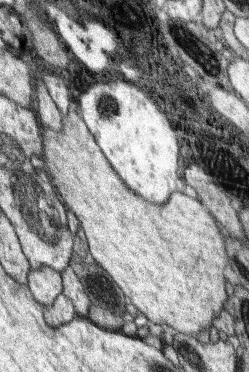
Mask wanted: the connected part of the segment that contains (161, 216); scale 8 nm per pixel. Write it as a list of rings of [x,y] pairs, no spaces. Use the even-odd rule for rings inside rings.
[[[73,97],[69,102],[67,115],[62,115],[61,132],[42,126],[43,155],[34,156],[34,166],[47,171],[51,176],[55,189],[63,196],[63,201],[71,208],[80,227],[84,229],[89,253],[94,261],[109,273],[109,277],[138,311],[157,325],[169,325],[175,331],[197,337],[203,329],[210,329],[213,318],[221,313],[227,301],[225,269],[229,267],[229,256],[221,231],[209,213],[210,208],[199,199],[187,197],[183,193],[171,195],[169,203],[165,205],[147,203],[147,200],[132,191],[114,170],[114,166],[87,128],[78,106],[77,99]]]

